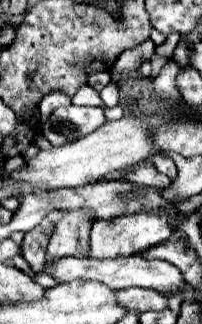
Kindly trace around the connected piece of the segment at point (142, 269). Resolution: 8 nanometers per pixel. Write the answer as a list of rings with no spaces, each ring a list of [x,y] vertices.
[[[131,255],[131,257],[117,257],[117,259],[57,259],[45,267],[45,273],[53,275],[59,283],[73,281],[73,279],[95,279],[105,283],[107,287],[117,289],[129,289],[129,287],[149,287],[161,293],[177,293],[185,287],[185,279],[181,271],[177,271],[175,265],[167,261],[147,261],[143,257]]]

